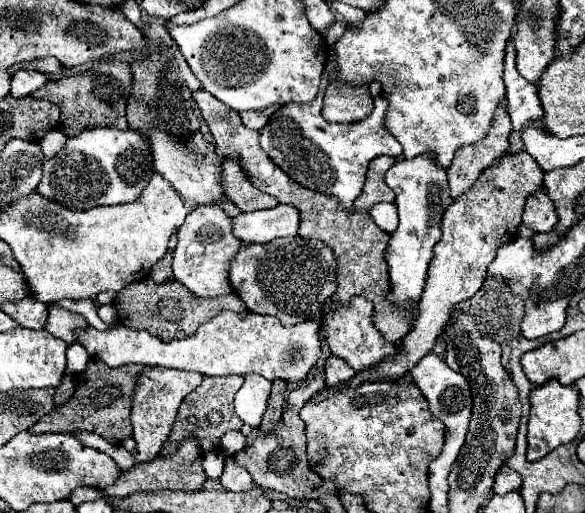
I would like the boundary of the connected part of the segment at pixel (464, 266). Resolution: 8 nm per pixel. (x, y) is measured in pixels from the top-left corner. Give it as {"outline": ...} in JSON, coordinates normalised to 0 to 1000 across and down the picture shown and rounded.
{"outline":[[[867,300],[853,324],[843,327],[829,327],[826,339],[815,347],[815,355],[785,386],[774,390],[774,398],[761,409],[757,433],[754,433],[754,468],[747,472],[744,487],[740,487],[740,507],[733,519],[733,542],[730,542],[730,558],[723,569],[723,581],[716,589],[716,612],[713,612],[713,628],[706,635],[706,643],[689,659],[689,674],[696,674],[696,698],[662,698],[655,702],[641,721],[621,721],[614,729],[607,729],[603,741],[579,749],[583,752],[610,752],[621,749],[627,741],[685,741],[740,674],[744,663],[750,659],[750,651],[757,647],[757,635],[768,628],[768,616],[774,608],[774,596],[802,585],[822,558],[826,546],[832,538],[832,522],[843,511],[850,483],[880,468],[884,460],[884,441],[891,437],[891,417],[894,417],[894,402],[904,378],[911,378],[915,370],[928,366],[928,331],[921,327],[921,320],[904,304],[904,300]]]}

